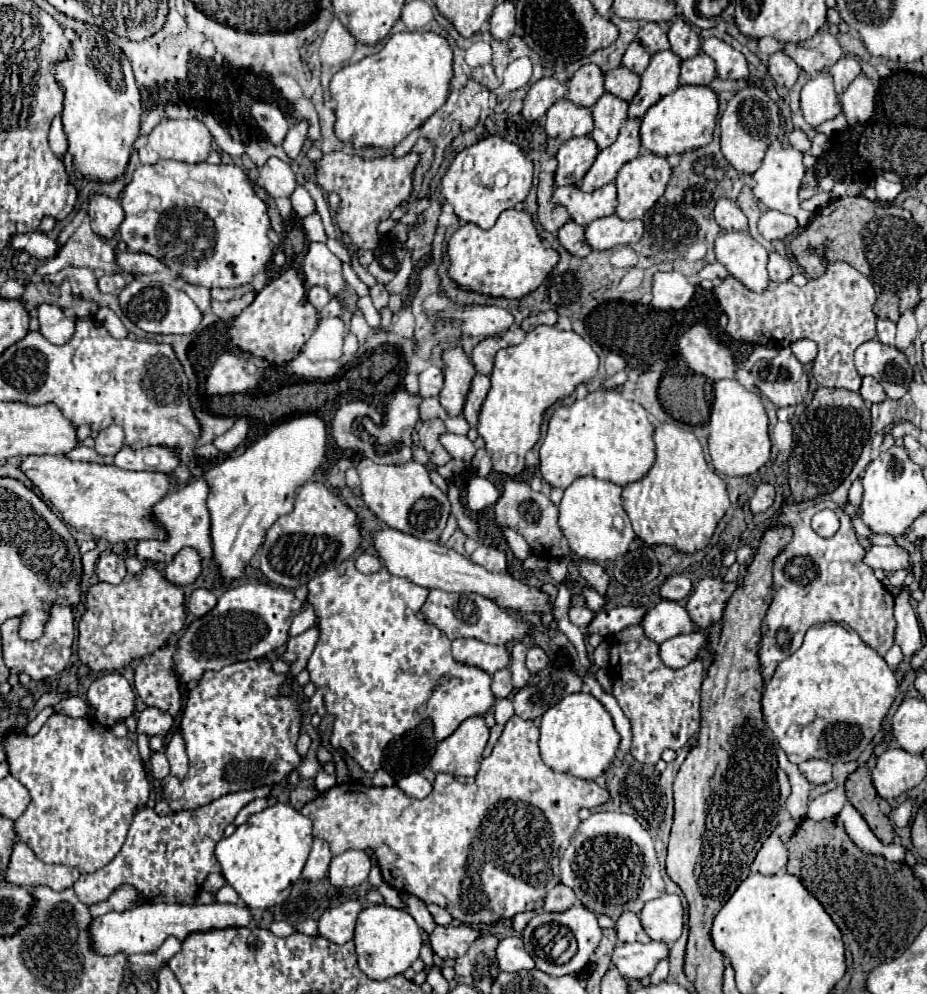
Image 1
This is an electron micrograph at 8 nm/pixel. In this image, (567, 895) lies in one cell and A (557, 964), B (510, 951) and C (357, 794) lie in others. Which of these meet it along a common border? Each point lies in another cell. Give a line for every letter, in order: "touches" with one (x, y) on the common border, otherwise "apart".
A: touches (557, 911)
B: apart
C: touches (547, 893)

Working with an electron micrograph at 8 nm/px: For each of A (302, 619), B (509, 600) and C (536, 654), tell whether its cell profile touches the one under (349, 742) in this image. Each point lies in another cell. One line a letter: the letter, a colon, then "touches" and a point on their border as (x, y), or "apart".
A: touches (313, 611)
B: touches (405, 578)
C: apart

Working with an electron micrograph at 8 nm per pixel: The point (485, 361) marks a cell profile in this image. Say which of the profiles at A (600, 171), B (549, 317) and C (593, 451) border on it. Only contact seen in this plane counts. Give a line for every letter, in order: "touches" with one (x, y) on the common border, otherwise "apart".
A: apart
B: apart
C: apart

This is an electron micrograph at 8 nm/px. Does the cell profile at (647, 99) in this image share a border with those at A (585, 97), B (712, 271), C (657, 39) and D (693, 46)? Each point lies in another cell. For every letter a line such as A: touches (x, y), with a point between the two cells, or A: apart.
A: apart
B: apart
C: touches (660, 50)
D: touches (675, 54)

